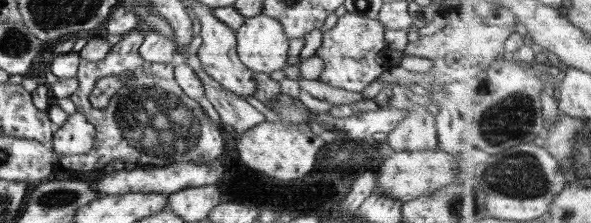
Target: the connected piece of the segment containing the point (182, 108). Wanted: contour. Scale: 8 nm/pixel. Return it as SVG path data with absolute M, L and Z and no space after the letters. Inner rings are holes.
M133 29L121 36L121 41L111 47L107 57L100 62L79 60L78 90L69 96L79 114L96 129L96 139L84 155L63 155L59 164L71 171L89 172L103 169L113 160L122 160L134 167L162 167L179 161L210 163L223 154L225 142L220 127L205 114L205 110L177 85L172 63L146 62L139 55L144 31ZM131 74L117 92L108 108L97 109L90 103L90 95L97 80L107 76Z

